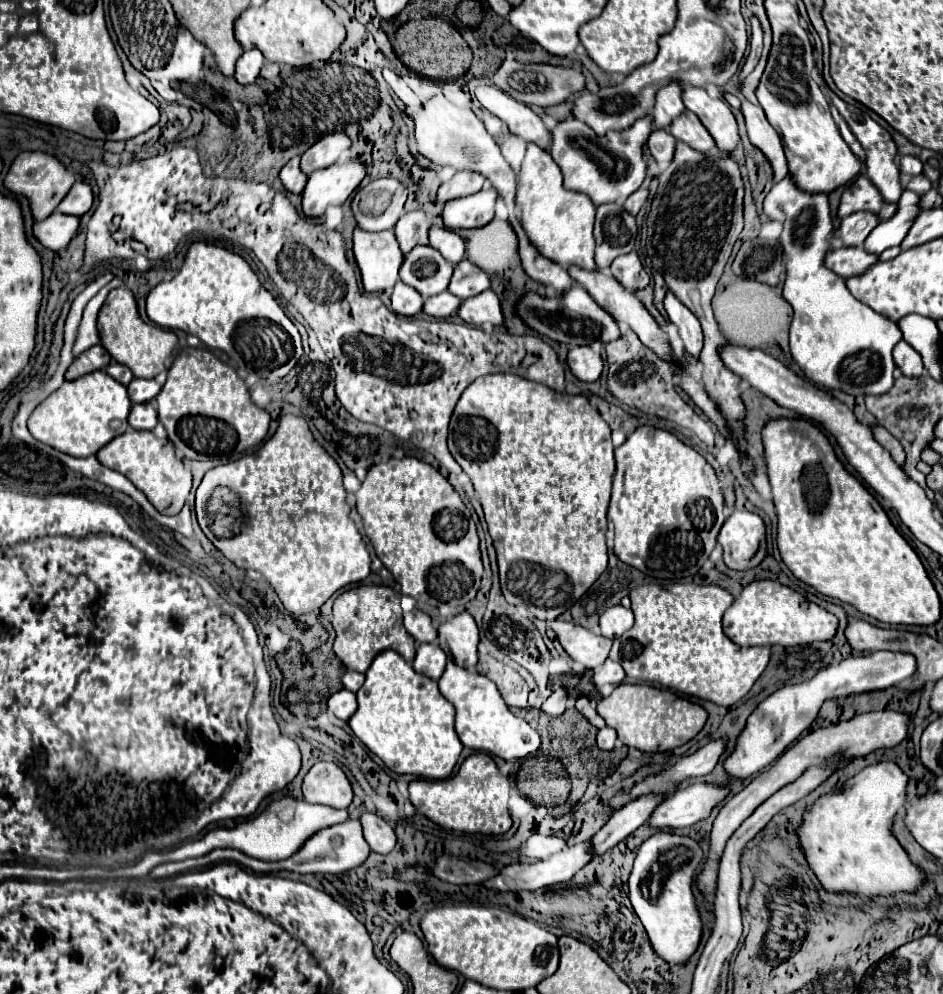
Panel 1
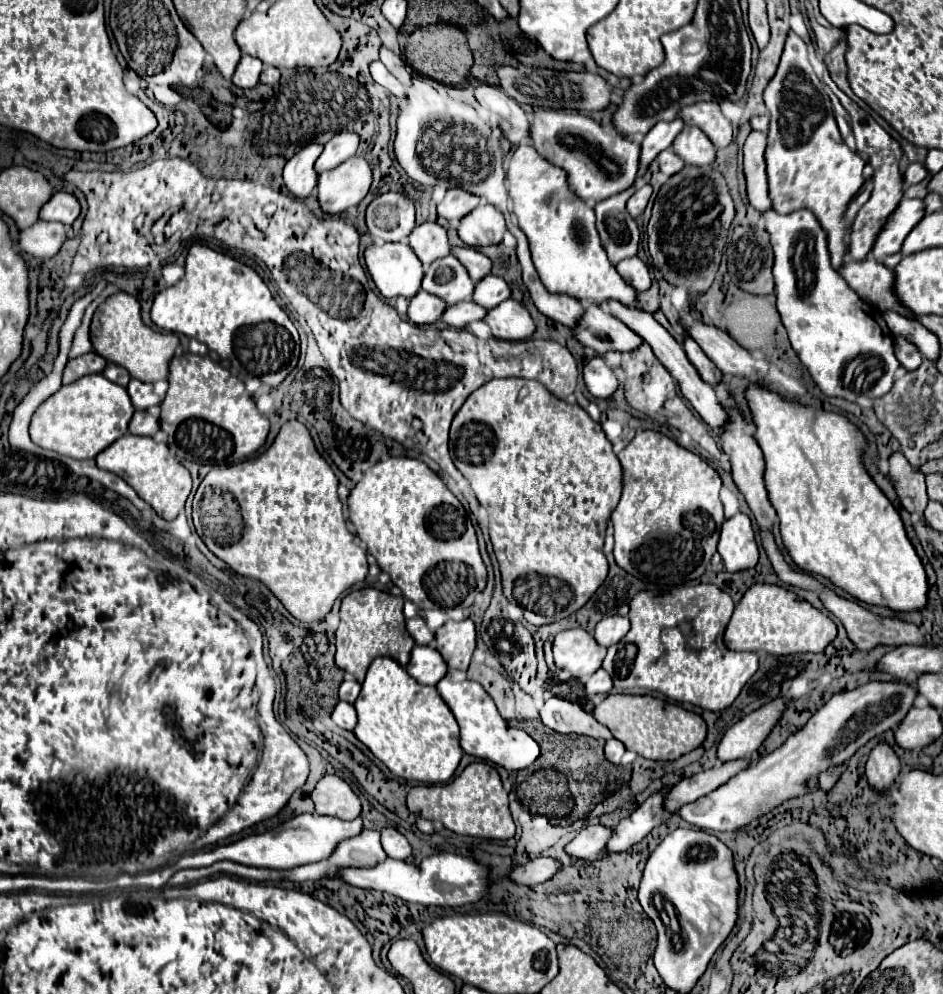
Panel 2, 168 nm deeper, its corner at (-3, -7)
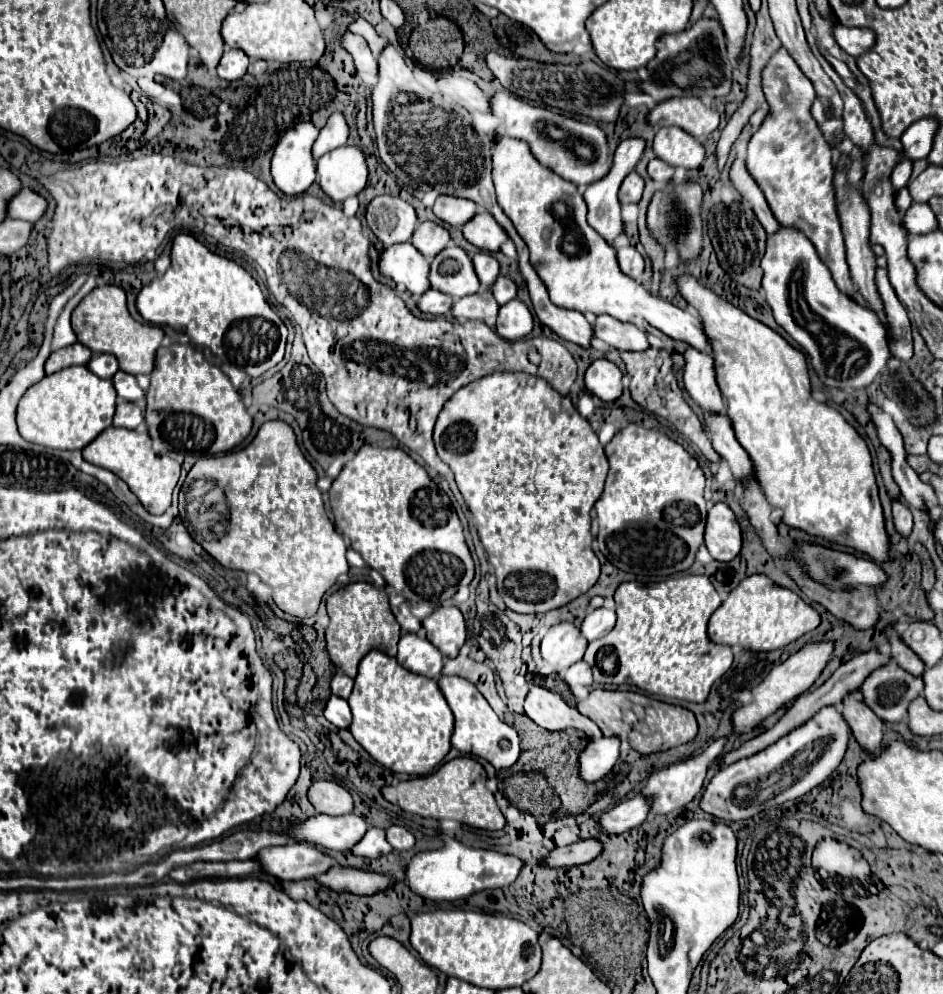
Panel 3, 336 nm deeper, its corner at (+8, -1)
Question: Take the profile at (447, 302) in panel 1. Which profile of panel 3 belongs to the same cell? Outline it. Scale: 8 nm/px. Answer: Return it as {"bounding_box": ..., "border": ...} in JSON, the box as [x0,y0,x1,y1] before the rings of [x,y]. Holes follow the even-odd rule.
{"bounding_box":[452,289,500,327],"border":[[[482,289],[474,295],[468,295],[468,297],[454,301],[452,315],[456,319],[478,319],[478,321],[484,321],[490,327],[494,327],[496,317],[498,317],[498,309],[500,309],[500,305],[492,297],[492,291]]]}

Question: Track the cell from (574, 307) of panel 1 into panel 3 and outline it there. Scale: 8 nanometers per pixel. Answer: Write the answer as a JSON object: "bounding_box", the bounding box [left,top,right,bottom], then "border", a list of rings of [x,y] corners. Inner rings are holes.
{"bounding_box":[594,315,650,351],"border":[[[600,315],[594,325],[594,335],[618,351],[644,351],[650,347],[648,337],[642,329],[632,323],[616,321],[614,317]]]}

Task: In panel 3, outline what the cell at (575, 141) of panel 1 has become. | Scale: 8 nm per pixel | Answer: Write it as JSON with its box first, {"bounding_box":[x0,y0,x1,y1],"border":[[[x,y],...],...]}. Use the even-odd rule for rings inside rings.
{"bounding_box":[490,91,610,185],"border":[[[496,91],[490,95],[490,113],[502,123],[496,127],[496,133],[500,137],[514,137],[522,139],[530,145],[532,155],[552,169],[562,179],[568,179],[572,183],[590,185],[598,179],[602,179],[610,169],[610,155],[608,155],[608,141],[604,131],[594,123],[582,123],[576,119],[568,119],[564,115],[552,113],[542,107],[528,105],[516,97],[510,97],[504,91]]]}

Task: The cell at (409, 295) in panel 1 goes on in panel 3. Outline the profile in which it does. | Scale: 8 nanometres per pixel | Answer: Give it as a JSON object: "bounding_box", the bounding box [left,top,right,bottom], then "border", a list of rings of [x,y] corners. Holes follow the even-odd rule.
{"bounding_box":[418,289,452,315],"border":[[[430,289],[424,293],[424,297],[420,299],[418,307],[422,309],[422,313],[430,313],[430,315],[446,315],[452,309],[452,299],[436,289]]]}

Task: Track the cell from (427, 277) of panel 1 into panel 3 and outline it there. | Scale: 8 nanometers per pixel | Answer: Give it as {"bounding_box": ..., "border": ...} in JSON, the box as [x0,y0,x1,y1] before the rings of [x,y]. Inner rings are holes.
{"bounding_box":[430,245,480,299],"border":[[[450,245],[436,255],[432,261],[430,283],[432,289],[438,289],[454,299],[478,293],[480,289],[472,259],[458,245]]]}

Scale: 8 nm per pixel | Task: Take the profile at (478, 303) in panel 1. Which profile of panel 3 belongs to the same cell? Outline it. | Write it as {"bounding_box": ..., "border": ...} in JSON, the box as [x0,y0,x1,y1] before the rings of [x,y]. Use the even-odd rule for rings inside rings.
{"bounding_box":[496,299,534,341],"border":[[[514,299],[500,307],[500,315],[496,323],[496,331],[500,337],[516,341],[526,337],[532,331],[532,327],[534,327],[532,313],[520,299]]]}

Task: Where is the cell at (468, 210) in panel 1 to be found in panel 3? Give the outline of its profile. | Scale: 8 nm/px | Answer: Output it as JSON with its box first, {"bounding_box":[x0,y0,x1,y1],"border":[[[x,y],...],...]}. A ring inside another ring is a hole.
{"bounding_box":[464,209,508,253],"border":[[[480,209],[472,221],[468,221],[464,225],[464,237],[476,245],[478,249],[482,251],[488,251],[488,253],[494,253],[494,251],[500,251],[502,243],[508,239],[508,235],[504,233],[502,227],[498,227],[498,223],[494,221],[494,217]]]}

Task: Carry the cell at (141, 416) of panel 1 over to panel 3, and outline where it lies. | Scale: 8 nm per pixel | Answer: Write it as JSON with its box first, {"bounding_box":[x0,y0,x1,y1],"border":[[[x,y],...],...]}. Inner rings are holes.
{"bounding_box":[114,401,144,429],"border":[[[116,401],[116,413],[114,413],[114,425],[116,427],[126,427],[126,429],[136,429],[144,421],[142,409],[136,407],[130,401]]]}

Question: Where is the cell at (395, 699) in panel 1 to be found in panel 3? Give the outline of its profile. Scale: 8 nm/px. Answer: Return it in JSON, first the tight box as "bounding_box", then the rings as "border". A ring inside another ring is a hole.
{"bounding_box":[348,649,454,775],"border":[[[374,649],[360,661],[348,705],[354,715],[350,725],[354,739],[378,763],[396,773],[426,775],[450,751],[454,715],[438,681],[404,669],[394,657],[388,657],[382,651]]]}

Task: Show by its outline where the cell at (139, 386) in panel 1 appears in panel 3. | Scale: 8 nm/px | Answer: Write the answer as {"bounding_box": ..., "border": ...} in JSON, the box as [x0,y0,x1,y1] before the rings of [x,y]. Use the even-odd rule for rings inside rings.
{"bounding_box":[112,371,144,401],"border":[[[118,371],[114,377],[112,377],[112,383],[114,383],[114,389],[118,393],[118,397],[126,399],[126,401],[138,401],[138,399],[144,399],[144,391],[138,387],[136,379],[124,371]]]}

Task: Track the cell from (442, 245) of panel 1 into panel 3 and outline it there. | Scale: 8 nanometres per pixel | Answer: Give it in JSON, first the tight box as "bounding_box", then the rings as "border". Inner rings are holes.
{"bounding_box":[472,251,500,289],"border":[[[484,251],[472,255],[472,263],[474,263],[476,275],[478,275],[482,287],[486,287],[486,289],[492,287],[496,277],[500,275],[500,263],[490,253],[484,253]]]}

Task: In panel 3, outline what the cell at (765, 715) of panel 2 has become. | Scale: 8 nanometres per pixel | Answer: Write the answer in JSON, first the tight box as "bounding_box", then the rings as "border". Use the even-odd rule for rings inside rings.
{"bounding_box":[732,641,834,733],"border":[[[814,641],[814,643],[806,643],[800,651],[792,653],[784,663],[780,663],[778,667],[774,667],[768,677],[758,685],[754,687],[754,701],[750,705],[742,705],[734,711],[732,715],[732,723],[734,723],[734,729],[738,733],[744,733],[744,731],[750,731],[754,729],[760,721],[764,721],[768,715],[772,715],[776,709],[780,709],[782,705],[790,703],[792,699],[796,699],[798,695],[802,695],[816,679],[818,675],[822,673],[822,669],[826,667],[826,663],[830,661],[832,657],[832,651],[834,651],[834,643],[832,641]]]}

